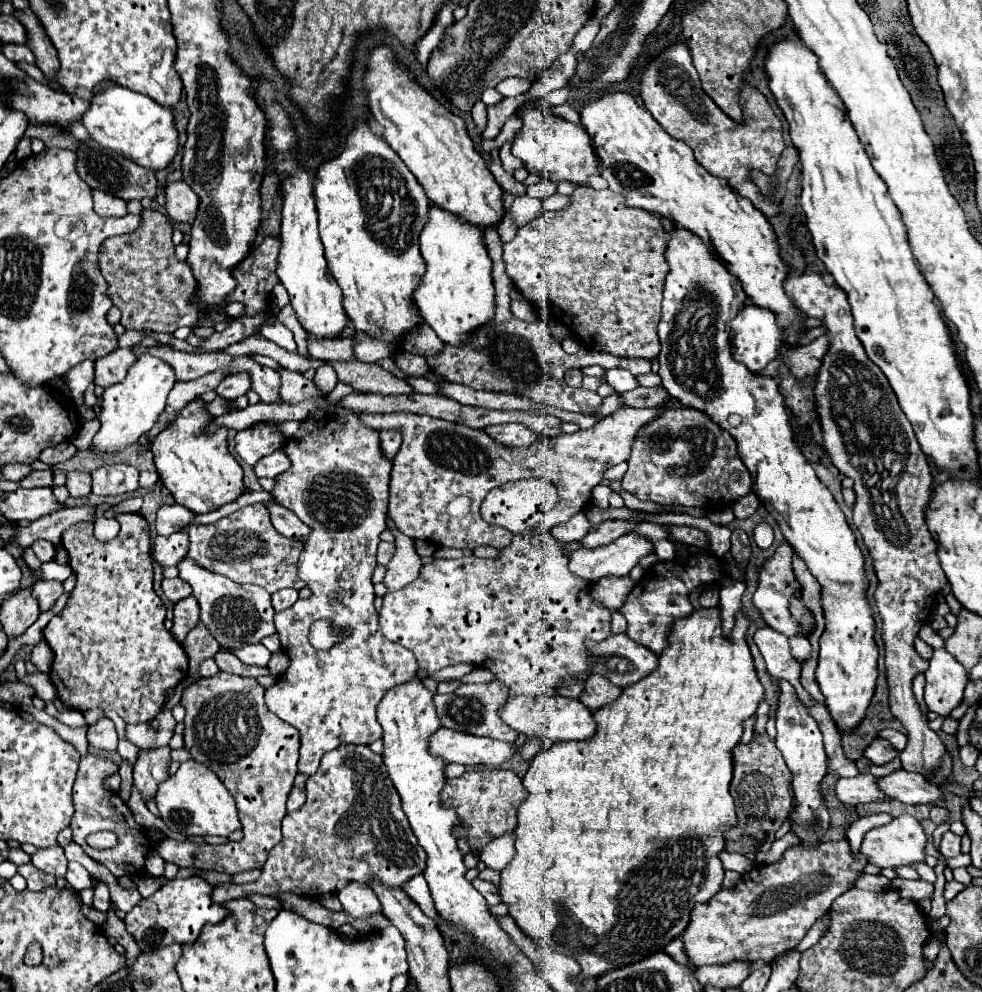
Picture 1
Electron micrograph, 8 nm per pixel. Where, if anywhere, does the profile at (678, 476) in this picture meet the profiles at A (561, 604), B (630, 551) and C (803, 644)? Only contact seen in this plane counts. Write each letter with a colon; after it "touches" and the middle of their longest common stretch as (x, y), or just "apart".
A: apart
B: apart
C: apart

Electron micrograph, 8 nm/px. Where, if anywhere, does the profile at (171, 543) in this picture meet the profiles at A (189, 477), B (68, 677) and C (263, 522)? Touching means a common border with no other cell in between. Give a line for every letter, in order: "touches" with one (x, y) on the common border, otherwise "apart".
A: apart
B: touches (150, 550)
C: touches (187, 542)

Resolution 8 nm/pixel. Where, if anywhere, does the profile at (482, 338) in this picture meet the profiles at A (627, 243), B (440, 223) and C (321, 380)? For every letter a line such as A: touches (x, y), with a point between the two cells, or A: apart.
A: touches (616, 355)
B: touches (494, 295)
C: apart

